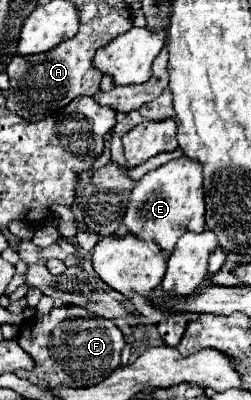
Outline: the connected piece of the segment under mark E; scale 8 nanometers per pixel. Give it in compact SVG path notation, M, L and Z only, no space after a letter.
M186 157L174 159L150 173L146 173L130 191L128 209L124 215L128 233L142 241L154 241L164 253L172 253L176 241L186 233L204 231L204 187L202 167Z

